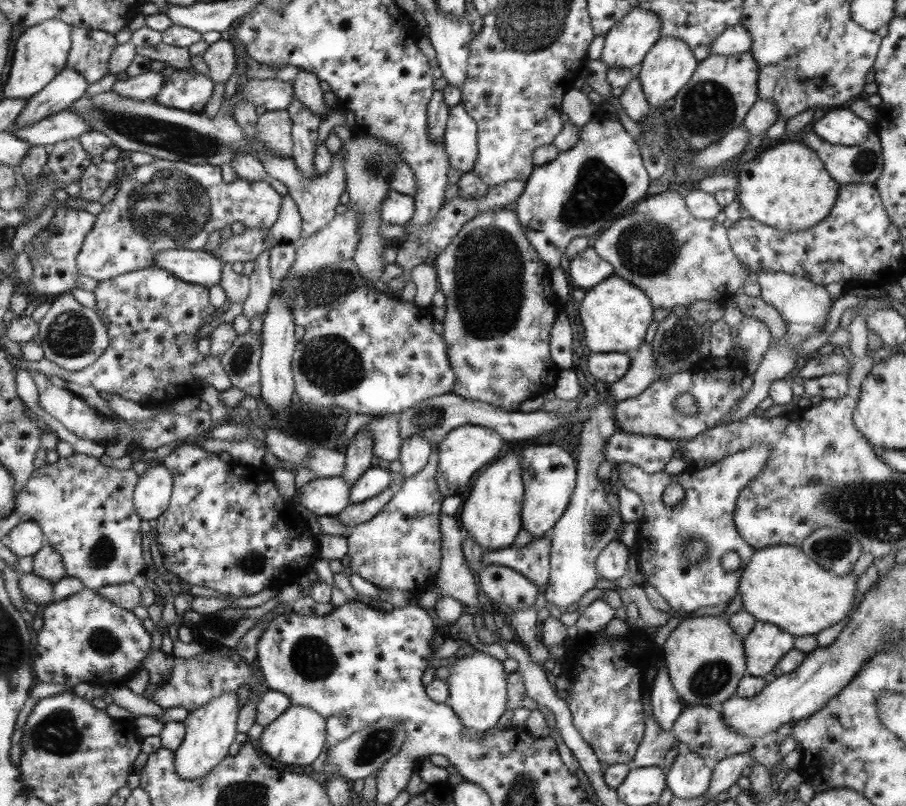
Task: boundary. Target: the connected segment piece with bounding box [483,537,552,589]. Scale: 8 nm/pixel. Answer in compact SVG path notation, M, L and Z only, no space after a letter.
M545 537L520 549L510 546L504 550L486 551L483 553L483 566L497 564L511 567L545 589L551 576L551 544L552 540Z

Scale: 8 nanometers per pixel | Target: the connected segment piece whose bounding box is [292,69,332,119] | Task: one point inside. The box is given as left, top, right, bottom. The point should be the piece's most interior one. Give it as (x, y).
(306, 85)

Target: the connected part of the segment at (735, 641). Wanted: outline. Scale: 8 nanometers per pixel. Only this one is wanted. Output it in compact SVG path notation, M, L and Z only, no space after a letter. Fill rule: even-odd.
M705 611L682 621L662 646L662 659L681 700L689 706L715 706L737 694L739 683L748 674L742 638L720 613Z

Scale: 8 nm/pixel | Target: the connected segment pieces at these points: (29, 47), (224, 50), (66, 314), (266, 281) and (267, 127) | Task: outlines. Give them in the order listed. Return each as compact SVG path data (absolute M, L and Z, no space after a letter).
M52 19L30 27L18 39L8 84L4 87L5 99L29 100L43 92L55 78L69 66L75 43L75 26L60 19Z
M222 38L210 44L202 58L208 65L209 76L214 82L226 82L237 66L234 46Z
M71 292L59 295L51 301L50 310L40 322L40 337L46 351L46 359L72 372L94 365L110 348L112 339L109 325L106 326L100 312L84 306Z
M265 248L255 259L255 269L249 276L250 290L248 298L243 303L243 314L250 321L255 316L264 317L269 309L274 288L279 284L279 281L271 275L269 250L270 248Z
M287 109L266 111L259 116L259 121L256 125L257 136L255 136L255 139L262 141L265 144L265 147L275 155L294 158L293 126L293 119Z

